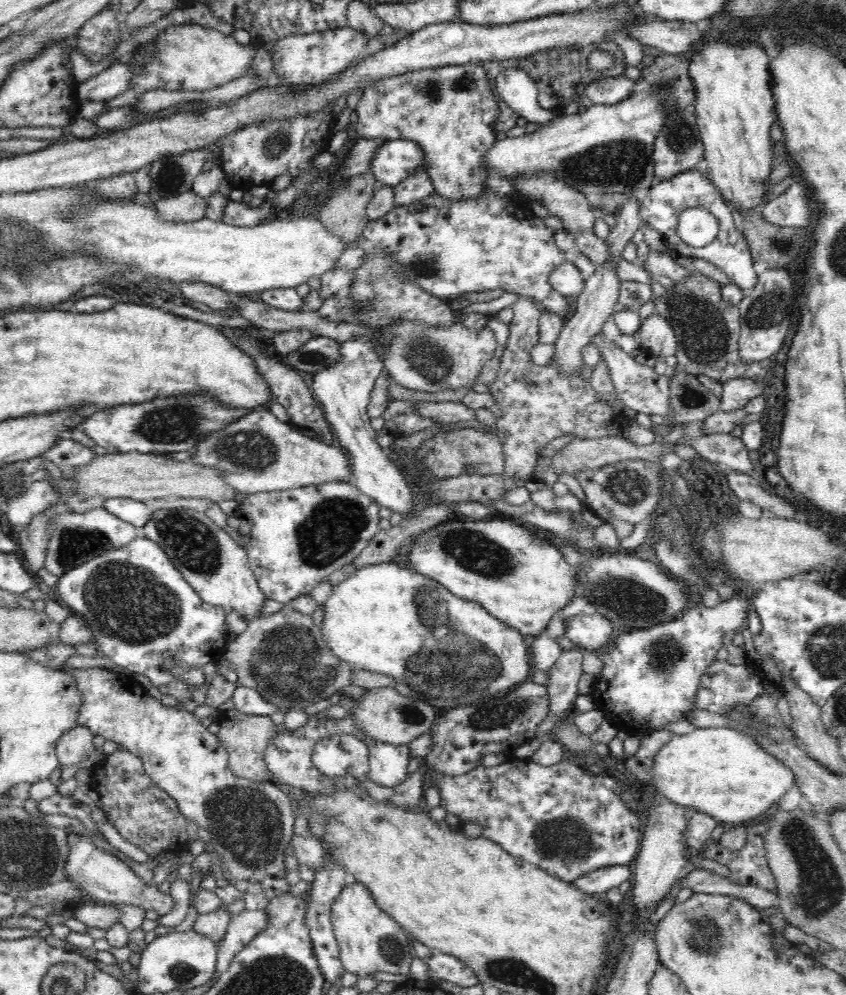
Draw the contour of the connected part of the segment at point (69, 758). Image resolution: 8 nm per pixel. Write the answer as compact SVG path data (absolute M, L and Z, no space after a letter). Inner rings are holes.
M76 725L73 729L67 730L56 743L58 767L62 770L66 766L86 760L95 749L95 738L88 727Z

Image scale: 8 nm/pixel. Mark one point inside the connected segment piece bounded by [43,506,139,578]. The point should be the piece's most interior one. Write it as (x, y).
(77, 538)

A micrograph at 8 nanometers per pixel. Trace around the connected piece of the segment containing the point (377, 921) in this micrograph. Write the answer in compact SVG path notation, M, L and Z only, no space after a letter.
M349 880L331 907L331 924L340 950L340 961L346 972L359 978L376 972L410 976L410 963L415 959L412 939L386 912L382 911L366 886Z

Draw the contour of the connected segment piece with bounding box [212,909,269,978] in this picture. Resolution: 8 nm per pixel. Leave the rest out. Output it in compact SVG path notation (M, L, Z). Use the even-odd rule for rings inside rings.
M245 909L240 914L232 916L224 936L225 940L218 943L216 971L212 978L219 978L220 974L226 972L234 962L234 956L242 952L258 933L268 927L268 924L269 915L265 910L250 911Z

